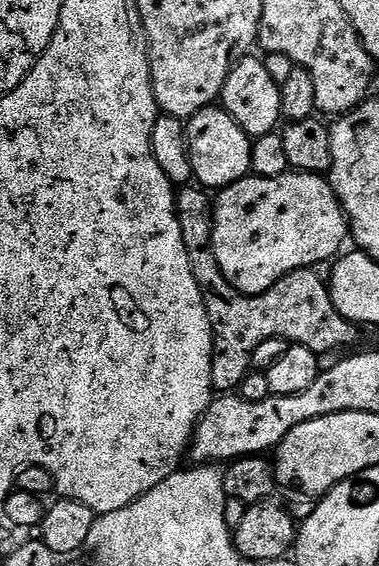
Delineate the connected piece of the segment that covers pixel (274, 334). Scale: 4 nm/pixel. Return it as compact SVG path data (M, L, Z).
M187 184L177 191L176 201L180 232L184 236L192 272L200 284L204 308L214 333L212 384L215 391L234 392L241 387L252 370L252 352L256 352L264 340L282 338L288 344L303 346L319 356L357 344L359 327L336 312L327 279L323 275L321 278L317 269L292 272L272 284L272 288L263 294L241 294L226 282L216 264L212 248L214 216L211 195L197 185Z

